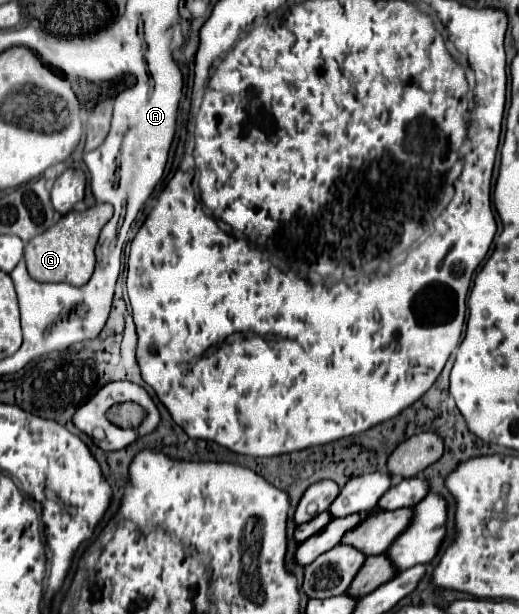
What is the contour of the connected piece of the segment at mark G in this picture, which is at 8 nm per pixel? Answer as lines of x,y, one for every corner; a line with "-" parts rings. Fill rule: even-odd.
96,204
86,212
64,214
50,230
42,236
32,238
24,248
24,260
28,274
38,282
66,282
72,286
82,286
90,280
94,272
94,246
98,242
102,226
112,218
110,204

